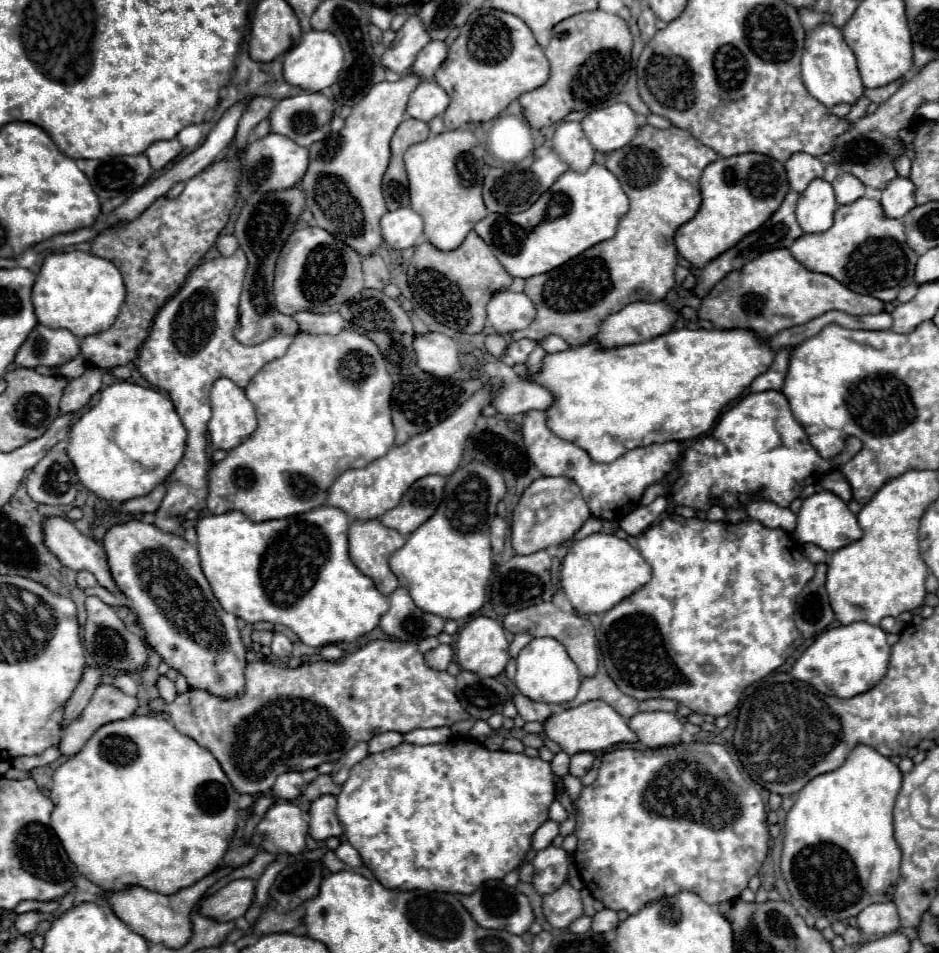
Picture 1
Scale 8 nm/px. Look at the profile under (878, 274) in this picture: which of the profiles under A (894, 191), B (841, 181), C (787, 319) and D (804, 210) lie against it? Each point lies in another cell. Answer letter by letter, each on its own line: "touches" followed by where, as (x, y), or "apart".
A: touches (884, 212)
B: touches (853, 201)
C: touches (833, 278)
D: touches (828, 228)

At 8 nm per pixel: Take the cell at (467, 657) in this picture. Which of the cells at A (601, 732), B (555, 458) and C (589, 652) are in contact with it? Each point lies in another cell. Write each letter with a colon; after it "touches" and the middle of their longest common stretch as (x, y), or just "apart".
A: apart
B: apart
C: touches (503, 627)

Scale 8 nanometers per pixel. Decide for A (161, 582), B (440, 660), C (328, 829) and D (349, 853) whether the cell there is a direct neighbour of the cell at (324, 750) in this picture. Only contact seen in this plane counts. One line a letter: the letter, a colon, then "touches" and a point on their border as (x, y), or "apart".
A: touches (220, 696)
B: touches (429, 666)
C: apart
D: apart

